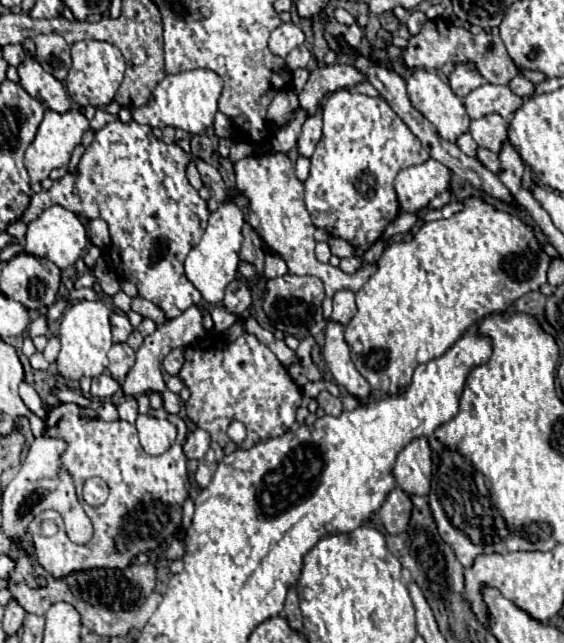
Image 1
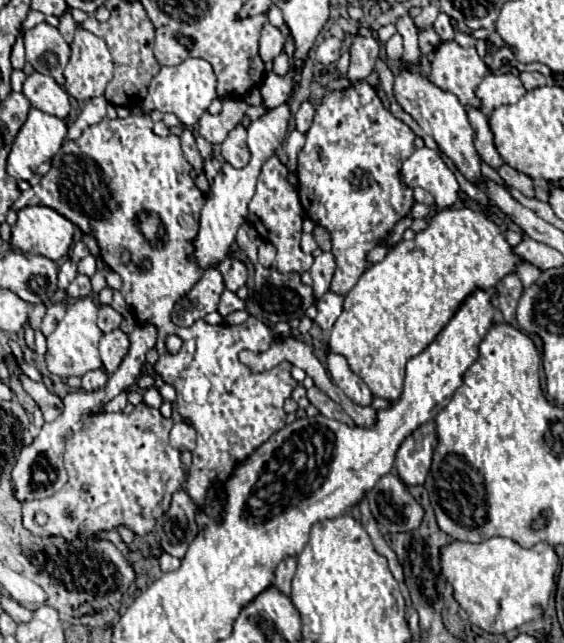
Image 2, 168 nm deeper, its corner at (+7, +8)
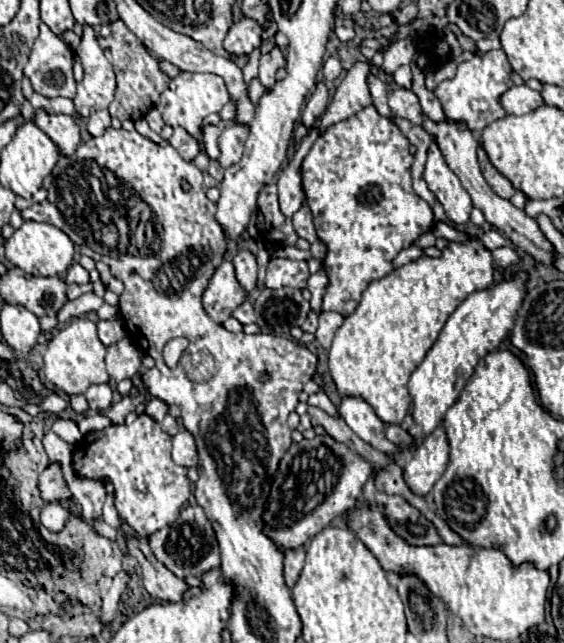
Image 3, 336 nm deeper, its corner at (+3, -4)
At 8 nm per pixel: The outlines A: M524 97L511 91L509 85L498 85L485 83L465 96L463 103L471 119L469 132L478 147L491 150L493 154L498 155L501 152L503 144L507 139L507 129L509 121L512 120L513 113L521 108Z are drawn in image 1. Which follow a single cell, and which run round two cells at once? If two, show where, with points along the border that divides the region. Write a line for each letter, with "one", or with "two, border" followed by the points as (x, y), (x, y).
A: two, border (471, 119), (489, 113), (497, 113), (508, 121)

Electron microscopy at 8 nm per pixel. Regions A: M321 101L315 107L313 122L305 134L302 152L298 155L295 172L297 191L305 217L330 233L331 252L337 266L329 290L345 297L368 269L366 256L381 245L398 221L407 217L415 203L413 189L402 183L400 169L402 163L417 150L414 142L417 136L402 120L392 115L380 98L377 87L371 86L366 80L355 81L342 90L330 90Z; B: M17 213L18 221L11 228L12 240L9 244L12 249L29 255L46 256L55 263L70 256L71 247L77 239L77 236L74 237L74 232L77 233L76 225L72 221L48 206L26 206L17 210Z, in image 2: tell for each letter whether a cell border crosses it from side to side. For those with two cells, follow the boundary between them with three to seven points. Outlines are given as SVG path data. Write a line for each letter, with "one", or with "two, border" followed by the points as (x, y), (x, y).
A: one
B: one

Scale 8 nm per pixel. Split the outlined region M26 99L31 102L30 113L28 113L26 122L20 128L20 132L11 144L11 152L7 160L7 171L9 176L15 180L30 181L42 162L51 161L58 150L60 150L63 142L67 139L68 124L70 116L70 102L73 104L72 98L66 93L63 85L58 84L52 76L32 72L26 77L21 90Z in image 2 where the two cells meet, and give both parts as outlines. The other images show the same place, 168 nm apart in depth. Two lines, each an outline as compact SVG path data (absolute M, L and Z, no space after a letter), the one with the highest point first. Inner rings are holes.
M32 72L26 77L21 92L30 100L31 107L58 118L70 118L68 112L70 112L70 102L73 104L73 100L66 93L63 85L58 84L52 76Z
M31 107L26 122L20 128L13 144L11 144L11 152L7 160L9 176L14 177L17 181L30 181L40 164L51 161L51 158L60 150L63 142L67 139L68 124L68 119L58 118L58 116Z

